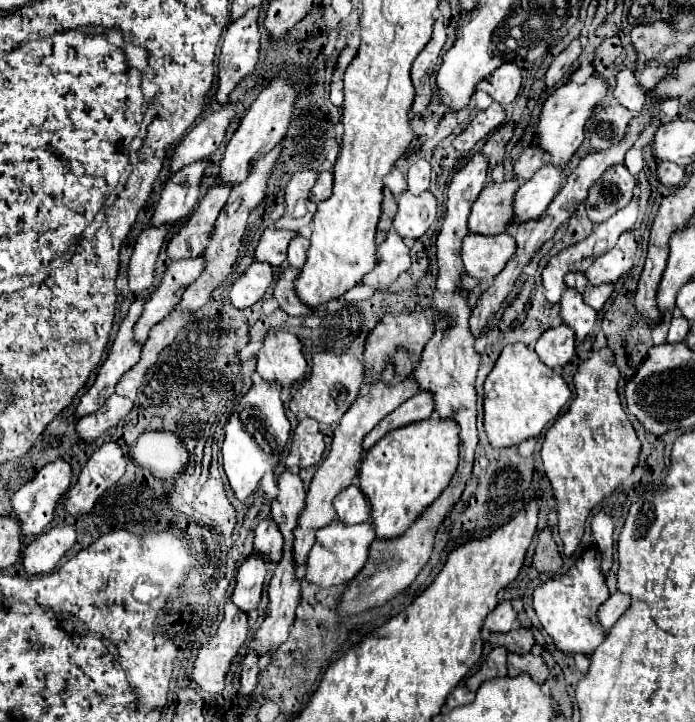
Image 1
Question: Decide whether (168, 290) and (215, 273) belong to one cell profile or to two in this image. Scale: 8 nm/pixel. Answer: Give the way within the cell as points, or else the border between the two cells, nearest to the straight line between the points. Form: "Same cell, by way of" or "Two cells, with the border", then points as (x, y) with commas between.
Two cells, with the border (175, 309), (177, 303), (181, 302), (182, 294), (188, 289), (188, 286), (196, 282), (202, 275), (202, 272), (204, 272), (205, 256), (203, 255)

